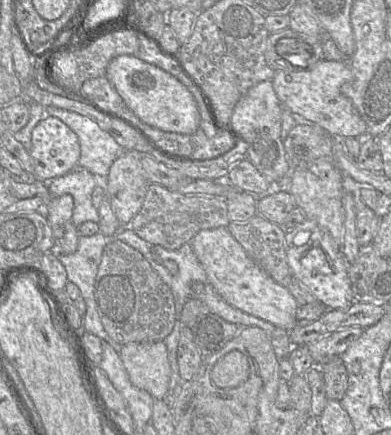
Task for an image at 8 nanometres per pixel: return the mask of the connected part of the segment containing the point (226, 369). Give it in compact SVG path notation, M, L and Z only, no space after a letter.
M234 350L215 365L212 380L220 388L235 388L242 385L250 375L250 362L245 354Z

